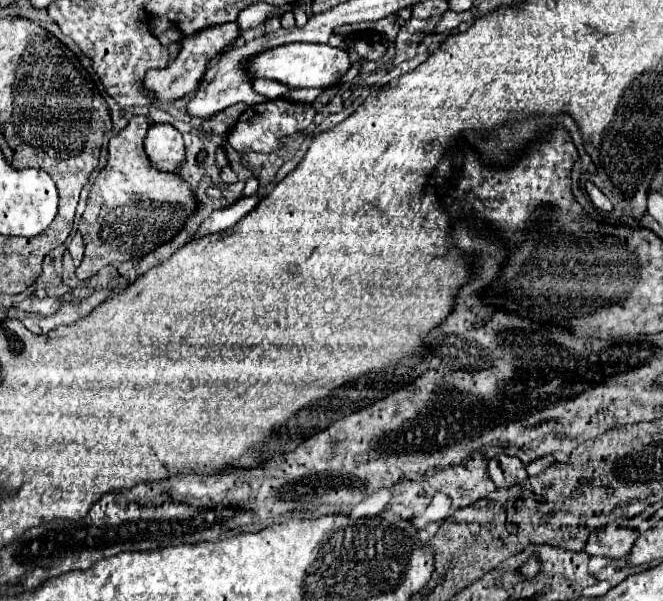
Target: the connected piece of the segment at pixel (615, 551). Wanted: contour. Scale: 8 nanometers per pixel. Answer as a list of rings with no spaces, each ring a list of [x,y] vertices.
[[[602,526],[602,528],[596,528],[590,532],[584,552],[588,556],[622,558],[630,552],[636,538],[638,538],[638,532],[634,532],[634,530],[620,530],[616,526],[610,526],[610,528]]]

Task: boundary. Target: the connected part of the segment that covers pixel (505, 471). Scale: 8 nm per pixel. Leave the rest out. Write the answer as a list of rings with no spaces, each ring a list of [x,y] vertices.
[[[498,454],[488,462],[488,474],[496,488],[512,488],[528,478],[520,458]]]

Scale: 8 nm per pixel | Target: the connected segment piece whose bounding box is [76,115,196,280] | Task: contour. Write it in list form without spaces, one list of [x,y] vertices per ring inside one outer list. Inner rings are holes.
[[[134,116],[128,128],[110,138],[108,162],[90,188],[88,204],[78,224],[78,232],[86,244],[84,260],[76,268],[80,280],[92,278],[102,266],[152,252],[184,228],[186,218],[196,212],[192,188],[176,174],[166,174],[150,164],[144,151],[144,138],[149,127],[146,116]]]

